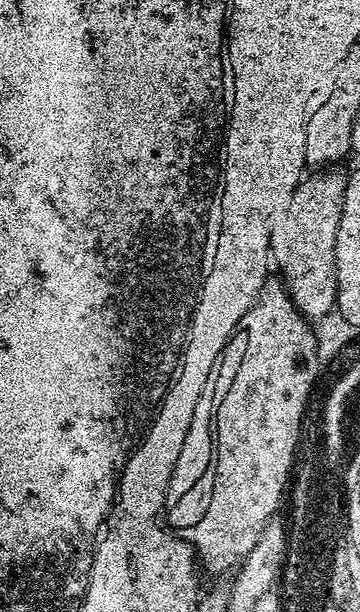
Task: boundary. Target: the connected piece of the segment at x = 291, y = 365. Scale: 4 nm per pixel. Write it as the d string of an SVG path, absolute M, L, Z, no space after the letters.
M272 280L260 283L249 313L241 315L241 319L247 323L247 353L245 366L239 368L237 382L231 383L229 398L225 398L225 406L221 406L221 466L217 466L217 494L213 494L213 506L209 506L205 522L197 526L197 534L193 534L191 543L204 573L206 570L209 574L225 574L243 563L251 548L255 548L255 540L259 540L263 532L263 520L269 514L271 503L283 502L286 497L285 481L293 470L293 456L298 449L283 434L283 404L285 386L304 386L306 354L311 348L309 335L303 332L301 326L304 318L305 315L298 312L284 285Z

